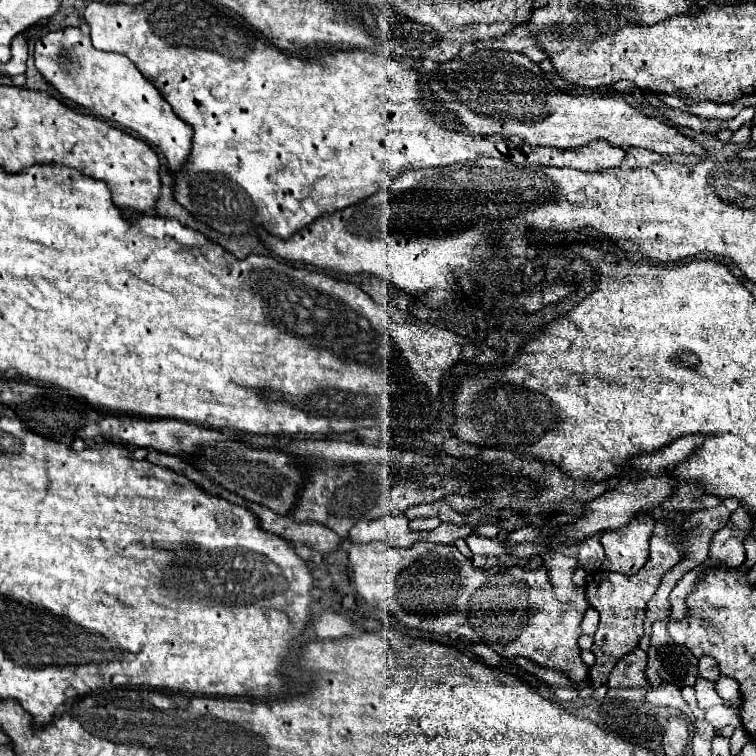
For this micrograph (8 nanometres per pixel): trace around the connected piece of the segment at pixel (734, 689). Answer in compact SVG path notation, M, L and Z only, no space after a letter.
M720 676L716 680L716 692L718 696L724 700L724 704L728 706L736 706L738 704L738 682L734 678L728 678L728 676Z

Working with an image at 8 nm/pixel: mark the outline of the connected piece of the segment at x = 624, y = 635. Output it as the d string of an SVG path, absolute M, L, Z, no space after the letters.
M678 534L652 536L650 538L650 560L644 564L644 568L638 574L626 576L626 574L606 572L606 570L596 570L596 572L588 574L586 596L588 596L588 602L592 604L592 608L596 608L600 614L600 626L594 634L594 646L592 646L592 652L596 656L596 672L594 672L596 676L590 680L592 688L606 684L610 666L616 660L620 660L624 654L628 654L630 650L638 648L638 642L644 636L644 630L642 630L644 608L646 608L648 600L652 598L652 594L658 590L662 576L676 562L680 562L680 558L684 558L684 544Z

